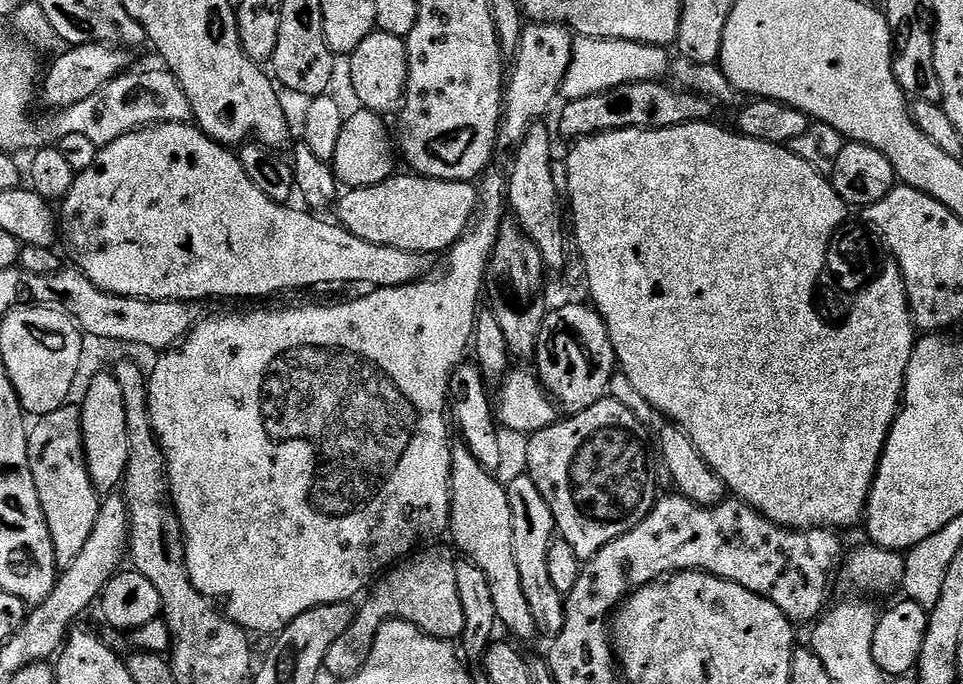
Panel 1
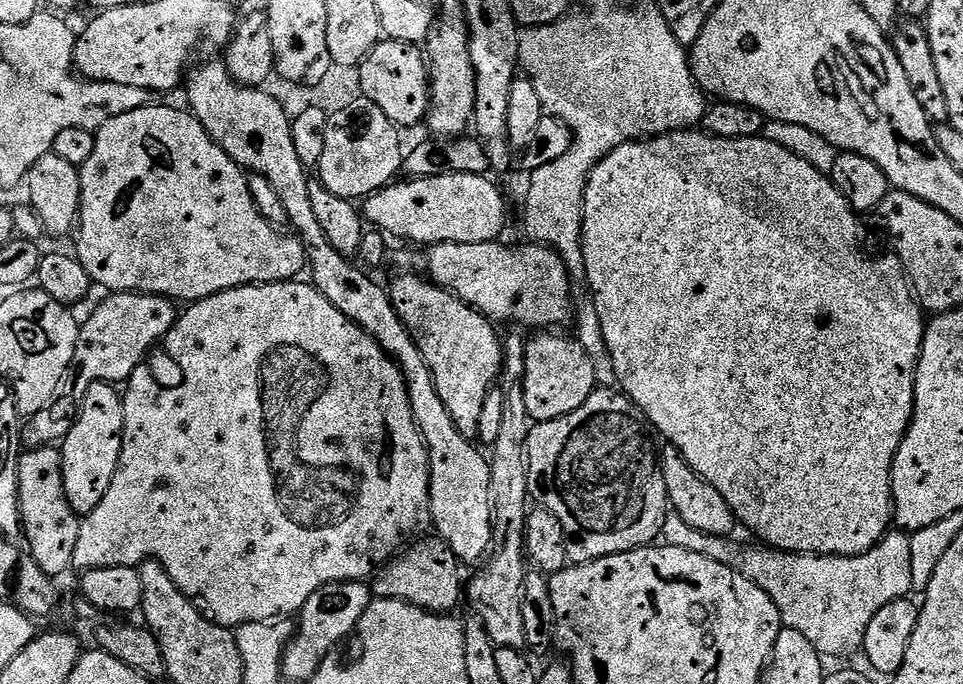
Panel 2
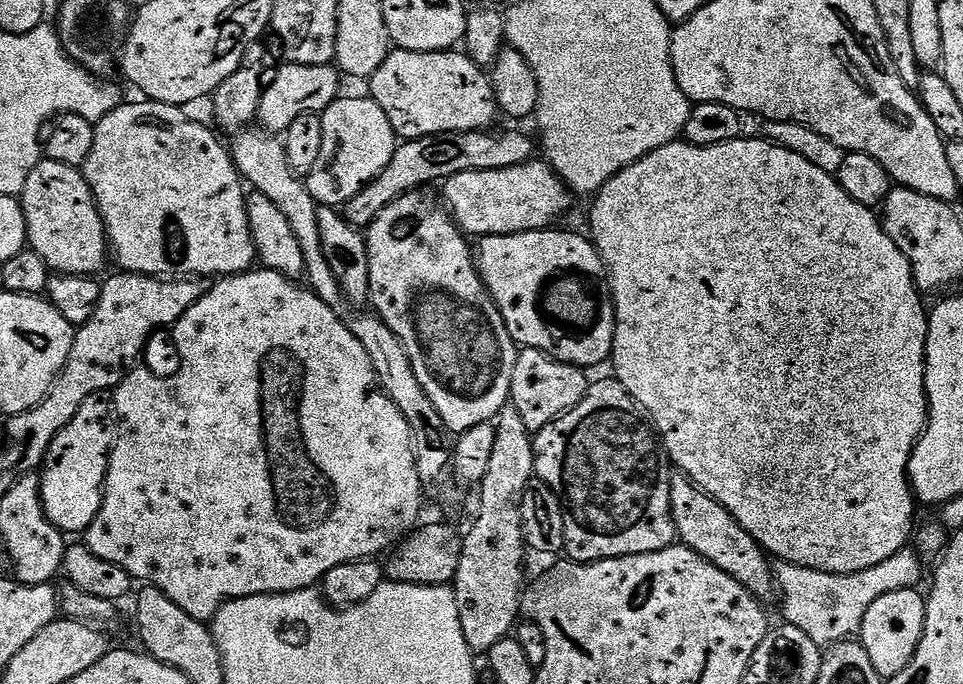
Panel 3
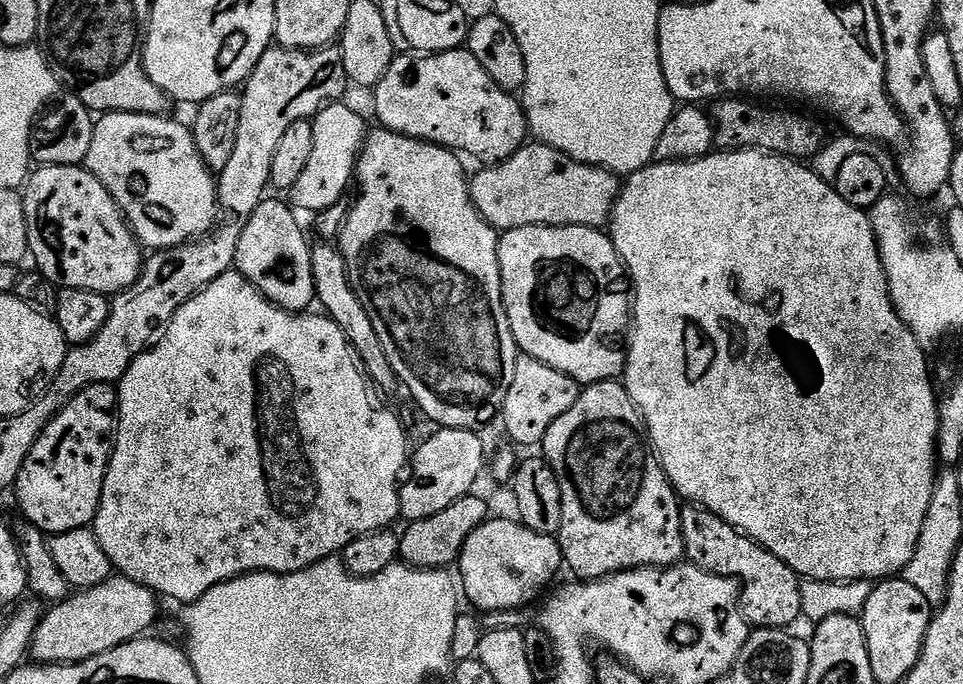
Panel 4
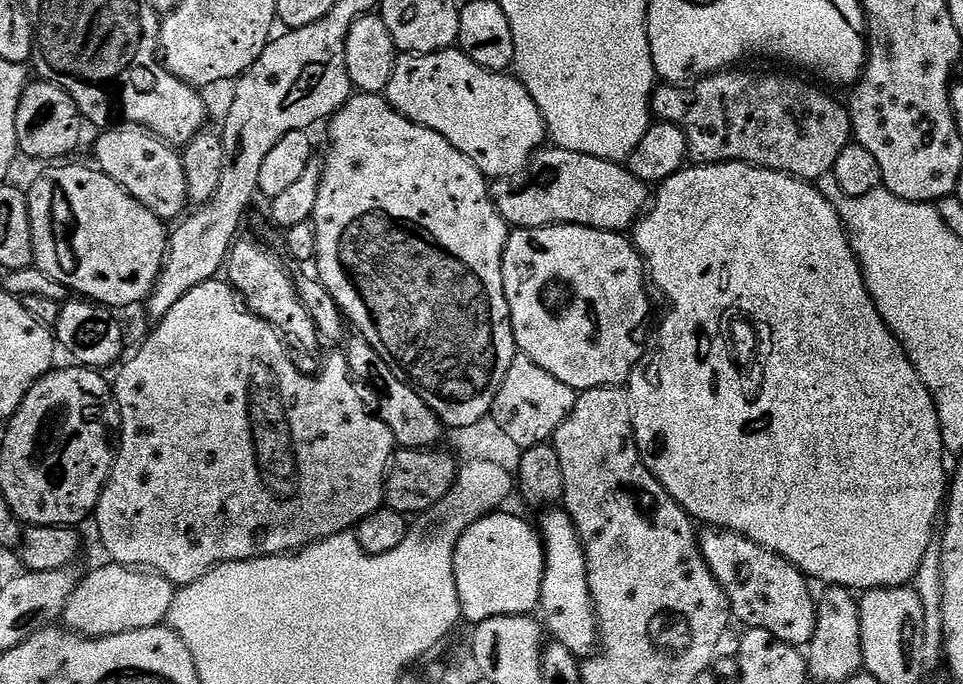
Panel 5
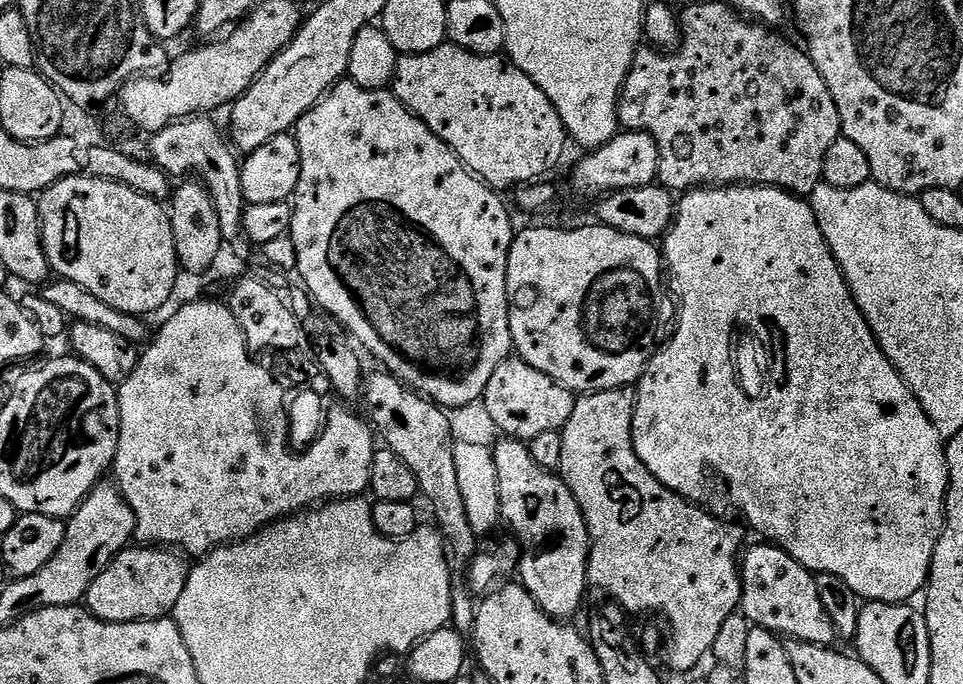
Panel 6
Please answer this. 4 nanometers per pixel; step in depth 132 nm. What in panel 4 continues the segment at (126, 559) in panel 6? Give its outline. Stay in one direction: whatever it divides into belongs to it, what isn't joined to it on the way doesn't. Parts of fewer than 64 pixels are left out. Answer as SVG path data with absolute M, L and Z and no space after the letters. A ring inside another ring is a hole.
M119 574L109 576L106 582L93 588L73 591L41 615L40 624L32 636L31 659L38 664L77 664L129 644L131 640L141 639L147 633L144 631L156 620L156 603L158 597L155 592Z

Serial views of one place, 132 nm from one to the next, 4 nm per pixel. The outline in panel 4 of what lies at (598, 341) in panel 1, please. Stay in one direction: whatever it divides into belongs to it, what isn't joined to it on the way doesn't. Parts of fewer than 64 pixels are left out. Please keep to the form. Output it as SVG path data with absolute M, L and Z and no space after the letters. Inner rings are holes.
M517 355L504 405L498 413L503 431L506 434L508 431L513 445L521 444L524 448L543 445L546 430L550 430L550 426L554 426L554 422L558 422L558 418L562 418L562 414L574 406L574 402L578 402L581 391L581 385L574 378L546 366L546 362L538 362L538 358L533 356Z

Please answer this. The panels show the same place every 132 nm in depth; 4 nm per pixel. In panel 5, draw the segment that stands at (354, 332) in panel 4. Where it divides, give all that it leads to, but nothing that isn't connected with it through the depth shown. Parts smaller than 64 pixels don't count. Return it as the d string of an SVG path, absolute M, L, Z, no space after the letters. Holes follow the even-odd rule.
M352 334L347 337L347 344L348 368L361 385L369 384L376 391L376 396L380 399L378 415L381 422L390 430L393 441L400 448L421 450L439 445L436 443L439 442L440 435L446 432L446 428L441 424L436 412L430 410L430 406L426 406L426 402L422 402L422 398L418 398L418 394L410 390L410 386L406 386L406 382L402 382L402 378L398 378L398 374L394 374L390 366L386 366L386 362L382 362L382 354L378 354L378 350L374 350L374 346L366 342L366 338L362 338L359 334Z

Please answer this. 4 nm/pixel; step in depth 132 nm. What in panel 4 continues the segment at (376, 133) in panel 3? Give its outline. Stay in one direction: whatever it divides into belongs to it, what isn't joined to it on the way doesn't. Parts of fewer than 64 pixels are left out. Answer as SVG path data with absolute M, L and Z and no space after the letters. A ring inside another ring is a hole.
M344 102L321 108L311 121L314 130L314 150L310 150L306 170L302 170L298 182L294 182L290 200L301 213L304 211L315 214L345 199L344 191L347 190L348 183L353 183L356 174L356 160L360 157L364 145L366 127L364 128L363 118L354 109L347 108Z

